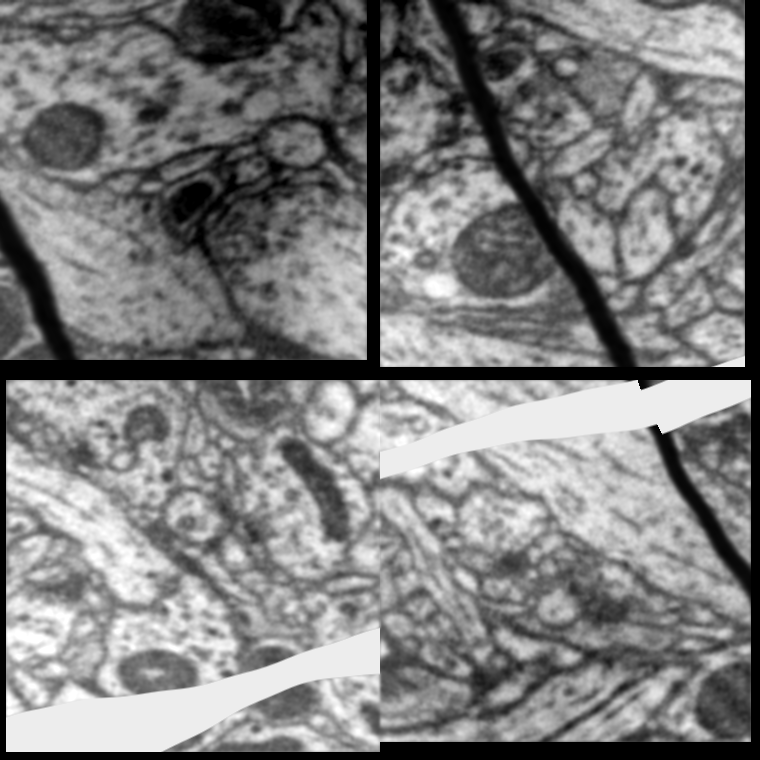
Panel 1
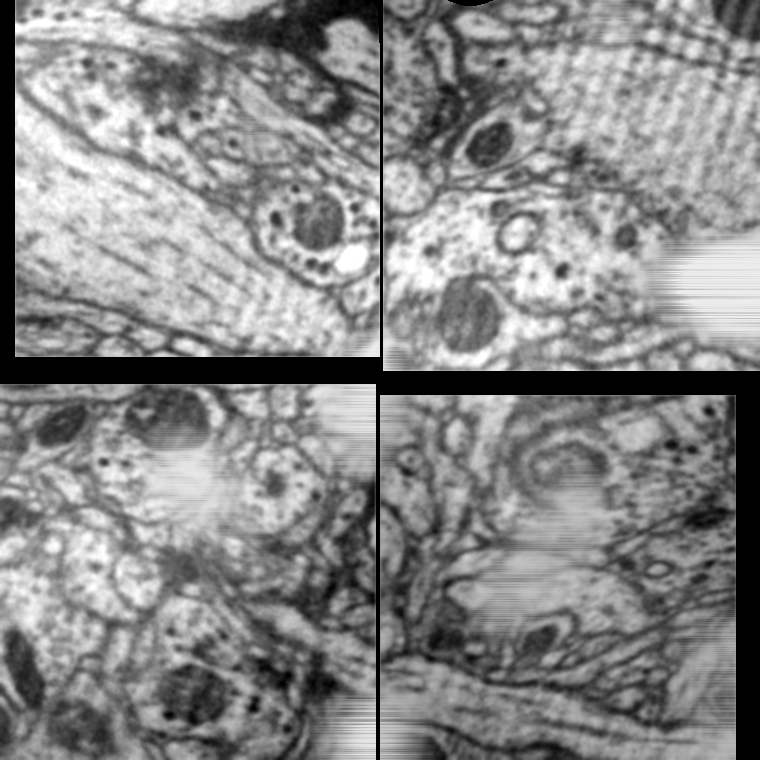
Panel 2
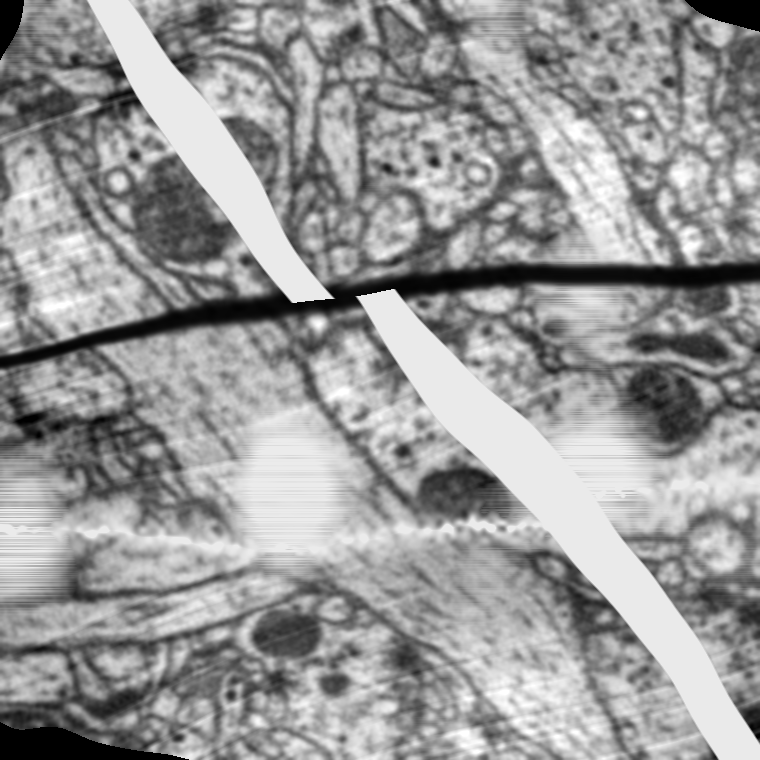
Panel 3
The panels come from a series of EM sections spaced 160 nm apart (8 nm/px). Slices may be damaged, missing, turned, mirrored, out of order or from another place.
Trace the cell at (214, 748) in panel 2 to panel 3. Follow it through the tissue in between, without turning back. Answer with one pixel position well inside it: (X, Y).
(719, 32)

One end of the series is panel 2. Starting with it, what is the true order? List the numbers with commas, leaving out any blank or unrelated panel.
2, 1, 3

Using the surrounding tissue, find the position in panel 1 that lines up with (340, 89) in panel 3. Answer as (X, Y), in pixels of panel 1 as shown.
(544, 152)

